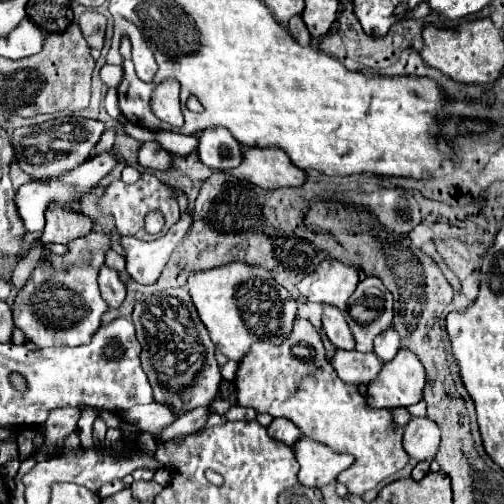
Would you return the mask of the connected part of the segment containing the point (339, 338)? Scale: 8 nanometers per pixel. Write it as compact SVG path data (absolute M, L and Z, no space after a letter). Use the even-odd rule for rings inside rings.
M325 306L321 320L323 320L323 332L335 348L341 348L341 350L355 348L355 340L351 340L351 330L347 328L347 322L345 322L345 314L339 308Z

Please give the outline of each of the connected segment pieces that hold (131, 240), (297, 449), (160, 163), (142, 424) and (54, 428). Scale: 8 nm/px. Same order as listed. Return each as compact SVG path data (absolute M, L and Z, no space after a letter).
M183 214L181 222L177 222L165 236L155 242L144 242L133 236L121 237L120 243L125 248L127 258L127 274L137 284L153 284L161 276L171 252L181 244L185 234L191 228L191 214Z
M301 436L295 442L293 452L299 462L297 478L303 486L323 486L335 482L335 476L353 464L353 456L333 452L307 436Z
M143 144L139 150L139 164L151 170L169 170L173 166L173 158L157 144Z
M155 402L133 406L121 412L119 416L123 422L135 424L139 426L141 432L151 432L151 434L159 434L165 426L169 426L177 418L171 412L171 408L165 408L165 404L155 404Z
M59 408L51 412L45 426L45 452L55 456L63 448L65 438L77 428L77 420L81 416L79 408Z

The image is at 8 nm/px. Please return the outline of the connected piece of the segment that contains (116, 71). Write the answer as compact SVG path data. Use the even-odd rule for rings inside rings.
M105 64L105 66L101 68L101 80L103 80L109 88L117 88L121 78L123 78L123 68L121 68L121 66L109 66L109 64Z

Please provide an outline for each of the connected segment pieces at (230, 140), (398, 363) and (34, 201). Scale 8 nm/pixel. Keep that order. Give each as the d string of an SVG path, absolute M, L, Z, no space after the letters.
M207 128L197 134L197 156L213 170L235 168L243 160L239 142L225 128Z
M399 350L367 386L369 408L411 406L423 398L425 368L411 350Z
M103 152L95 158L89 158L87 162L83 162L79 168L67 172L67 176L61 176L59 180L31 180L27 184L23 184L19 190L17 190L17 196L15 196L15 206L17 206L17 214L23 222L23 228L27 232L37 232L37 230L43 230L45 228L45 210L47 210L47 204L49 202L59 202L63 206L67 206L69 202L73 200L79 200L85 192L89 192L103 176L107 176L113 166L117 164L113 152Z

